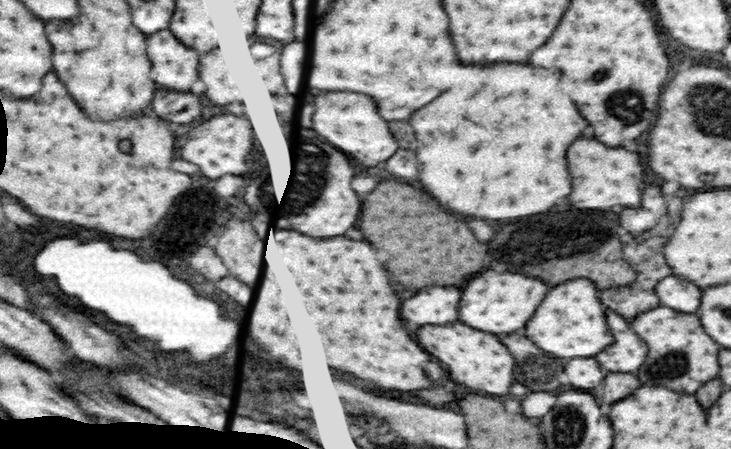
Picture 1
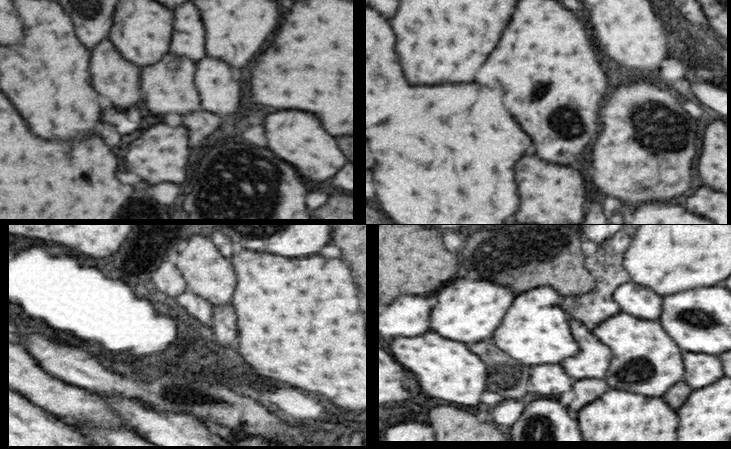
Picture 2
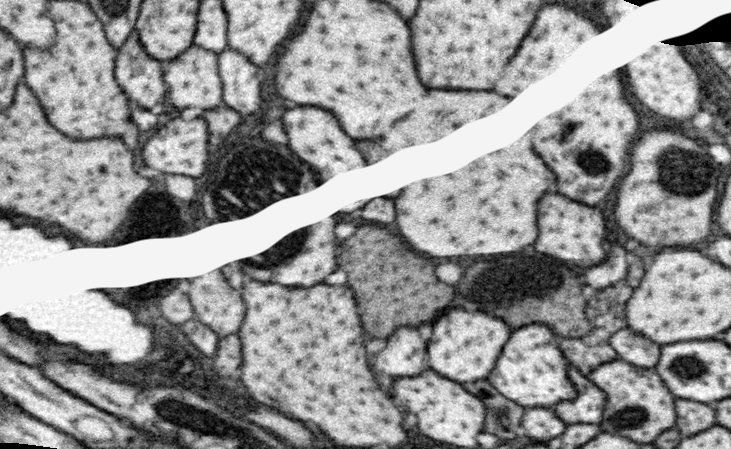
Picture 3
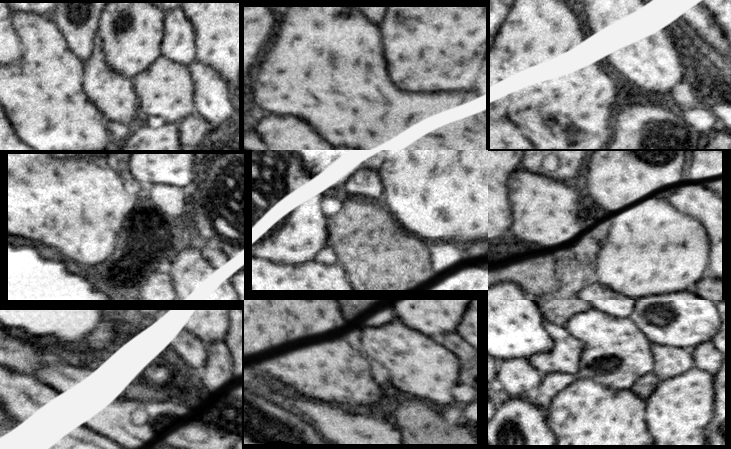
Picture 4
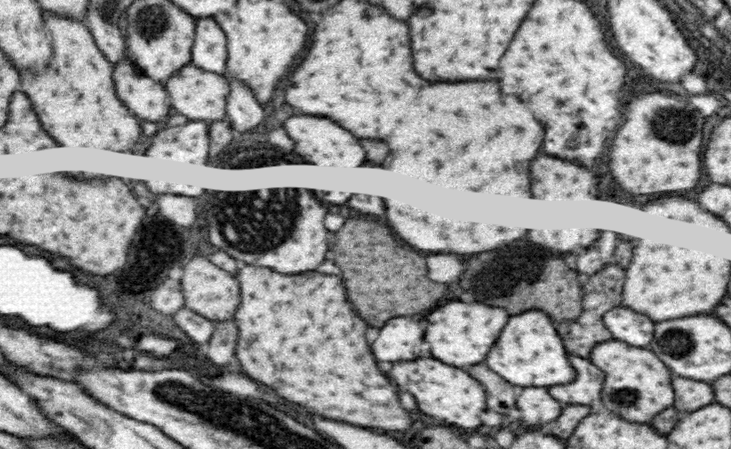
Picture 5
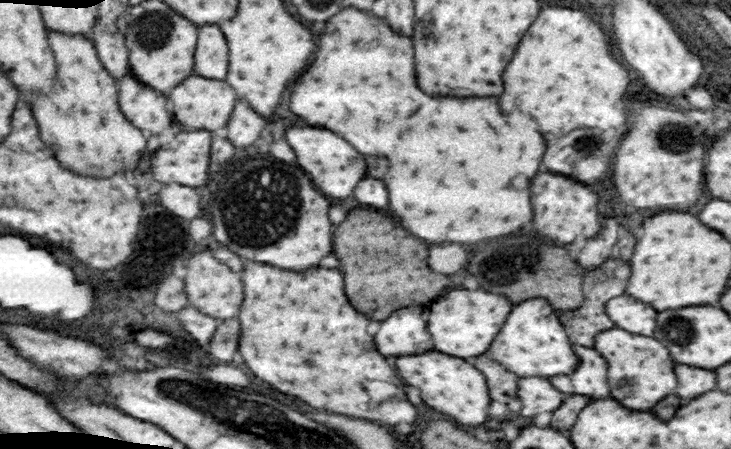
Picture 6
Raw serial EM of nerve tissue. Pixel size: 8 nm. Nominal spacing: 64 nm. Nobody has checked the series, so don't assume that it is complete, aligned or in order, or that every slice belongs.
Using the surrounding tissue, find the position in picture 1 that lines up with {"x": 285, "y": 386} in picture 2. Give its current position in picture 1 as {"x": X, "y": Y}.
{"x": 294, "y": 373}

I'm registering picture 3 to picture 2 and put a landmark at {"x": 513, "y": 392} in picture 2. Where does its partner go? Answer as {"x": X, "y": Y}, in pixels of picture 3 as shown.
{"x": 505, "y": 433}

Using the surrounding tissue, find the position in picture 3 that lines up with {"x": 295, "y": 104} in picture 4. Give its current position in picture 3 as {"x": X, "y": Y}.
{"x": 324, "y": 98}

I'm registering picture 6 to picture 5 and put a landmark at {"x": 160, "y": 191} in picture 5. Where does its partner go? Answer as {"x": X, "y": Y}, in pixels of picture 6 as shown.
{"x": 161, "y": 181}

